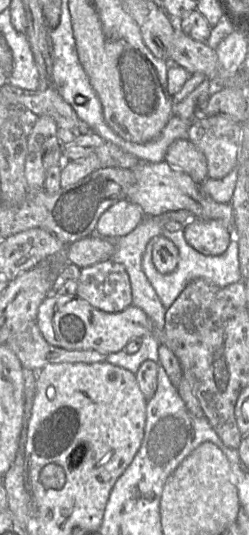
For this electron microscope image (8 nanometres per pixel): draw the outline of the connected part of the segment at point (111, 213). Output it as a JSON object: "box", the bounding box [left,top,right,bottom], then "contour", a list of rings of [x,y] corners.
{"box":[95,200,144,238],"contour":[[[119,200],[100,216],[95,232],[102,237],[119,238],[133,231],[144,216],[138,205],[130,200]]]}

